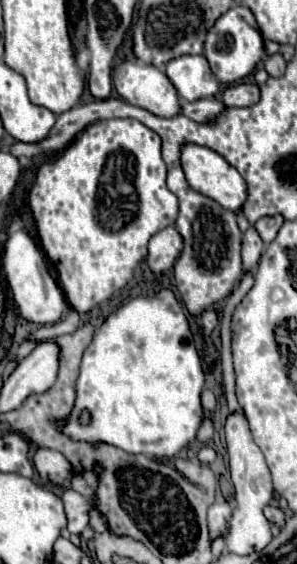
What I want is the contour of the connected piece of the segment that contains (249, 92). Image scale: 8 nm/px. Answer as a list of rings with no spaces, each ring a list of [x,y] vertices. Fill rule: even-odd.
[[[237,83],[225,89],[223,93],[223,103],[227,107],[251,107],[259,103],[261,91],[255,83]]]

